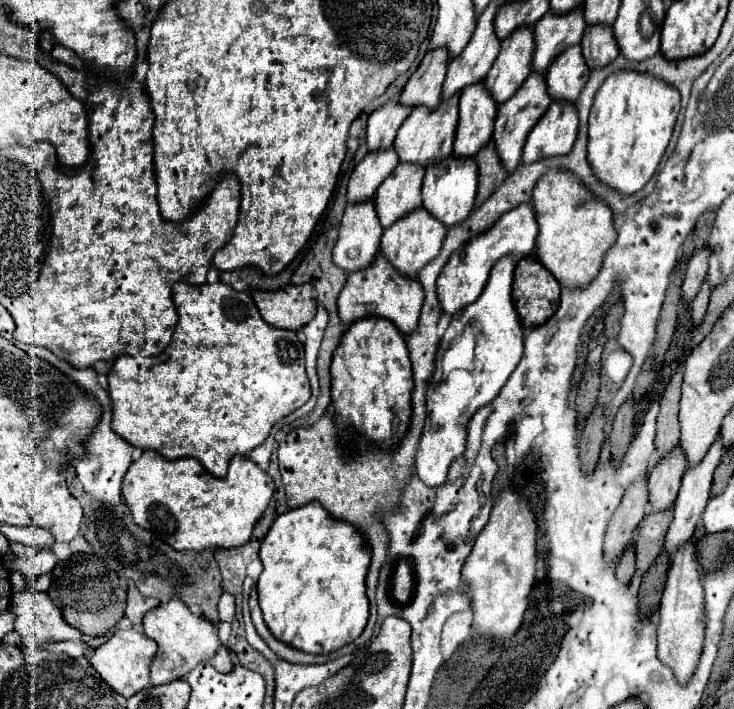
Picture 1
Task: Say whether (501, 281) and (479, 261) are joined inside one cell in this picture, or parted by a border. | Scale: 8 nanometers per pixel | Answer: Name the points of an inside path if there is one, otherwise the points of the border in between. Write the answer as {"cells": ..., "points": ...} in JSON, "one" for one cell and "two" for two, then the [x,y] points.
{"cells":"two","points":[[479,298],[488,285],[490,276],[492,276],[492,270],[496,268],[496,264],[504,260],[505,257],[510,257],[512,260],[517,261]]}

